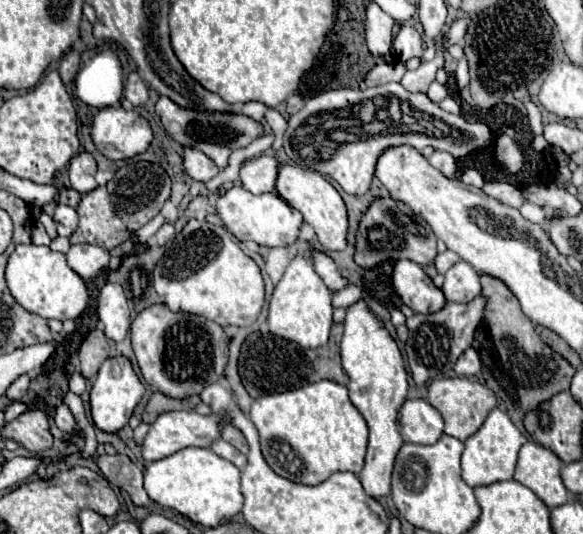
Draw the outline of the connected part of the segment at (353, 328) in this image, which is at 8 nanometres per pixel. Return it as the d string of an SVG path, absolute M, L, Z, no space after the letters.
M357 301L347 309L345 333L341 341L343 369L349 375L349 399L365 417L369 427L369 445L365 467L359 473L363 487L371 497L381 499L391 491L391 471L403 439L397 427L397 415L407 399L407 371L403 367L401 351L397 343L389 337L383 323L369 311L365 301Z

